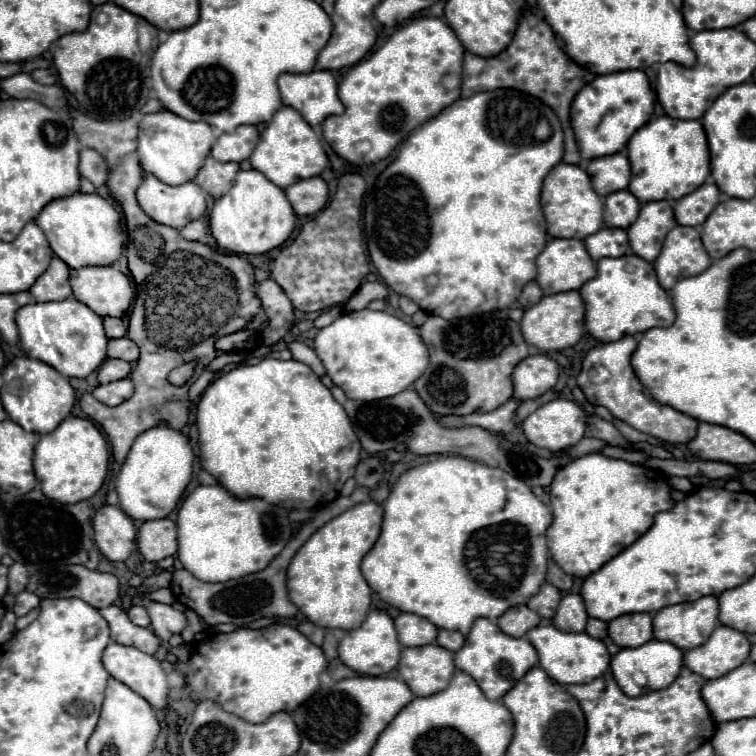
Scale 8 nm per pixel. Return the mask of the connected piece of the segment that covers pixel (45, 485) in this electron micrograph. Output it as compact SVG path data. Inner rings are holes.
M76 416L64 418L52 432L44 434L38 440L34 448L34 472L44 496L48 496L50 500L60 500L60 504L76 504L80 500L94 496L100 490L108 472L108 444L102 432L88 418L76 418Z

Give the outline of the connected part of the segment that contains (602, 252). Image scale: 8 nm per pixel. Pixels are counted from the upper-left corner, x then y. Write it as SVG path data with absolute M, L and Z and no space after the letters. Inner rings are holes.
M602 228L596 234L588 236L584 240L588 254L598 260L598 258L606 258L606 256L624 256L630 252L628 246L628 236L626 230L622 228Z

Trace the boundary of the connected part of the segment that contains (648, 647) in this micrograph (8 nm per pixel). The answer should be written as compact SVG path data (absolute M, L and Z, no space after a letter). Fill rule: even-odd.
M650 640L640 648L622 648L610 662L612 674L624 694L640 696L645 690L660 690L674 682L682 668L682 650L662 640Z

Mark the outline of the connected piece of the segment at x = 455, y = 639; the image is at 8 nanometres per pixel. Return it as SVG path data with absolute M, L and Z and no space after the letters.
M440 630L438 632L438 644L444 646L444 648L448 648L450 652L460 650L464 646L464 640L466 638L460 632L448 632L448 630Z

